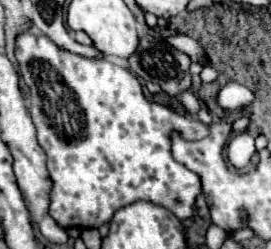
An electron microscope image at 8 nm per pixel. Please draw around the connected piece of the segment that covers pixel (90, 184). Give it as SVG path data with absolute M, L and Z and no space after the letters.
M30 30L20 34L16 40L16 58L24 82L30 86L30 116L38 132L38 144L48 156L48 172L54 182L50 214L62 228L100 228L110 222L110 216L118 208L138 200L160 204L180 220L198 214L196 198L202 192L200 178L172 158L170 132L178 132L184 140L200 140L208 136L208 126L194 116L180 116L172 108L148 102L140 82L126 68L114 66L106 58L86 60L66 52L42 32Z

